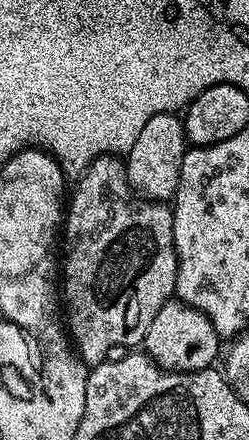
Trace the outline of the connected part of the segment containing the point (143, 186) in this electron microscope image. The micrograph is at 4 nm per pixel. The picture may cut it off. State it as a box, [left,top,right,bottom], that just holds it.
[125,113,186,200]

